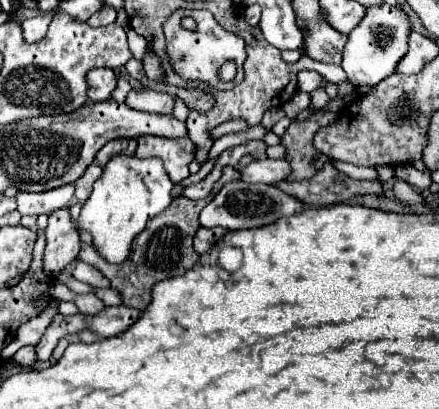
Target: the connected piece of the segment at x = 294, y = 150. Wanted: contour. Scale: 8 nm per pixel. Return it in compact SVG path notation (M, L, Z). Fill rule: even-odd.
M318 113L306 121L292 119L286 133L282 135L282 143L288 147L288 161L292 165L292 181L312 179L324 165L326 155L316 151L312 139L316 131L336 120L336 113Z

